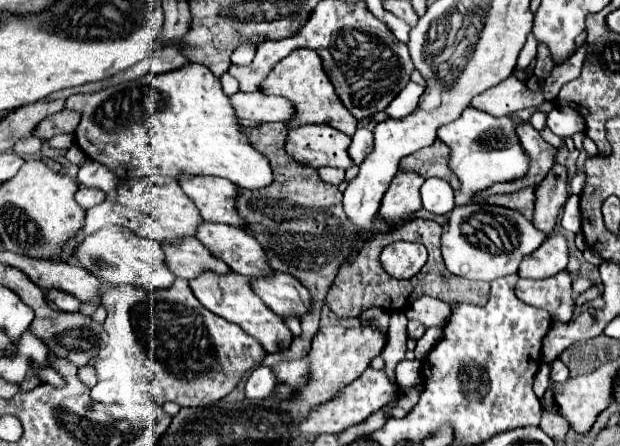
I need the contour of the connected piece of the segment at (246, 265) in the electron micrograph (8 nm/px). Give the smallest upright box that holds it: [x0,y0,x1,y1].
[196,222,274,278]

